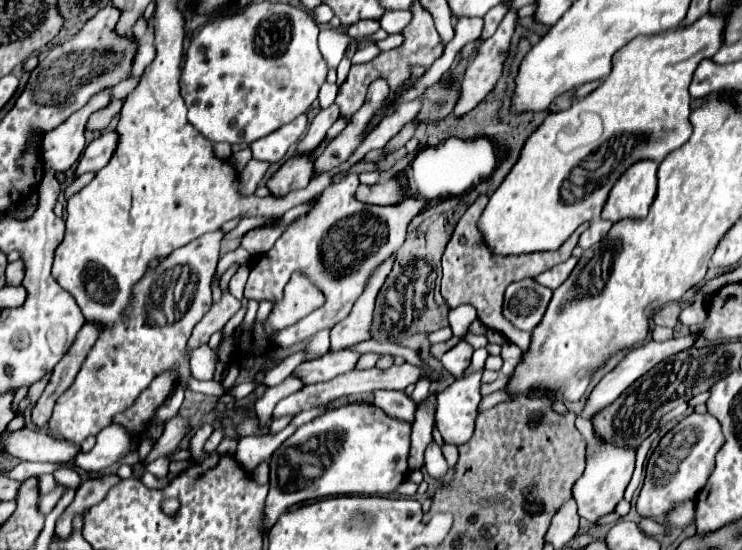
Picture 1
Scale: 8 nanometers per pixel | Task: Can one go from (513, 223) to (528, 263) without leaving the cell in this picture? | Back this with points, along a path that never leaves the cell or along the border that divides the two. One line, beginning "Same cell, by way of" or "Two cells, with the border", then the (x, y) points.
Two cells, with the border (496, 255), (506, 257), (509, 259), (512, 257), (522, 256), (523, 254), (553, 251)

